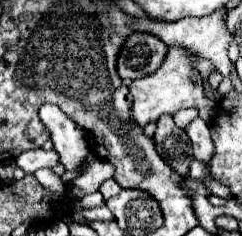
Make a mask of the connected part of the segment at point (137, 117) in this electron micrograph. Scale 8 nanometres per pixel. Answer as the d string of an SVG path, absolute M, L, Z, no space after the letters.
M169 48L165 62L161 64L161 68L155 74L149 74L145 78L139 78L135 82L131 82L129 92L133 96L133 104L131 104L131 120L145 128L149 122L155 122L159 116L163 114L175 114L181 108L199 108L199 116L205 122L211 122L217 110L217 104L213 100L207 100L203 94L203 84L201 80L197 84L193 84L189 80L189 74L195 70L193 60L189 56L189 52L185 48Z

